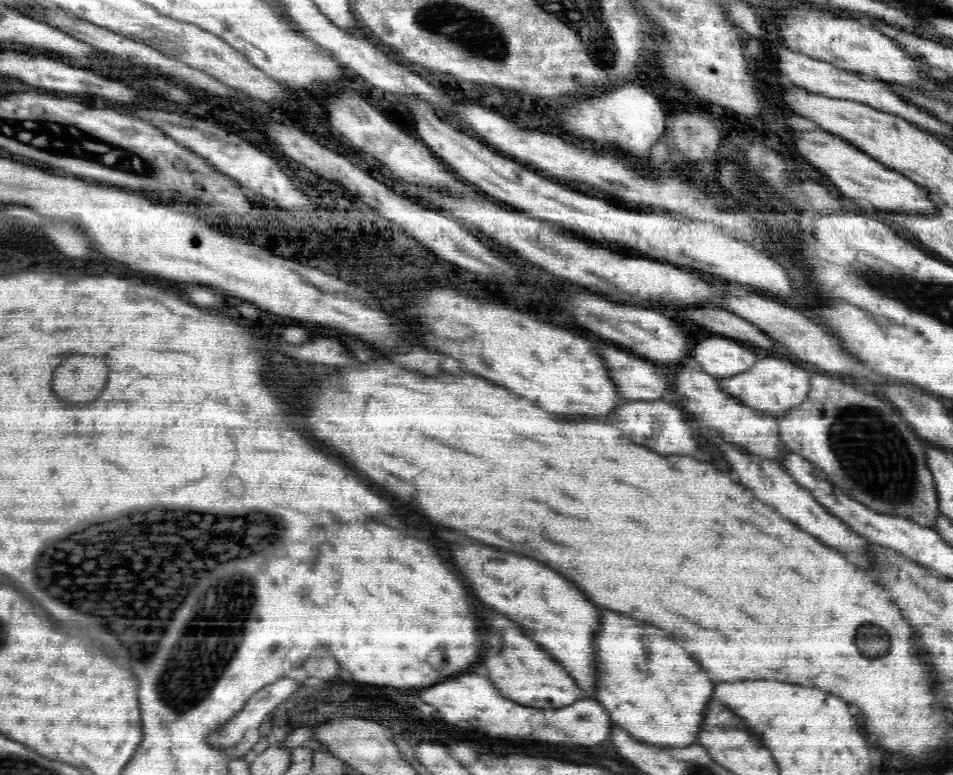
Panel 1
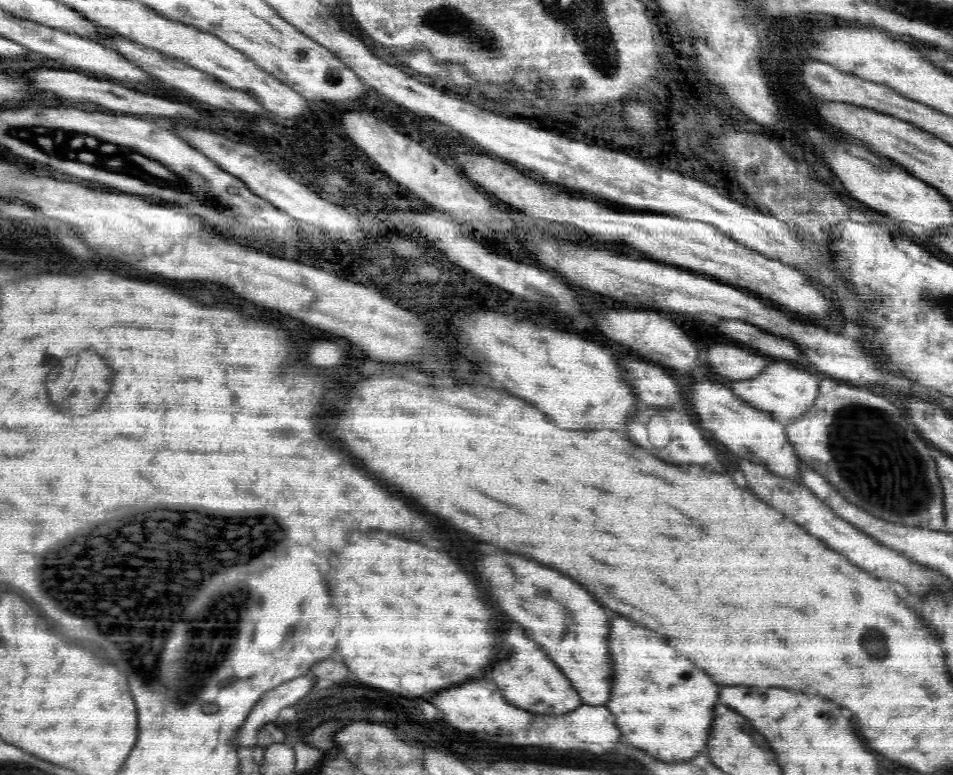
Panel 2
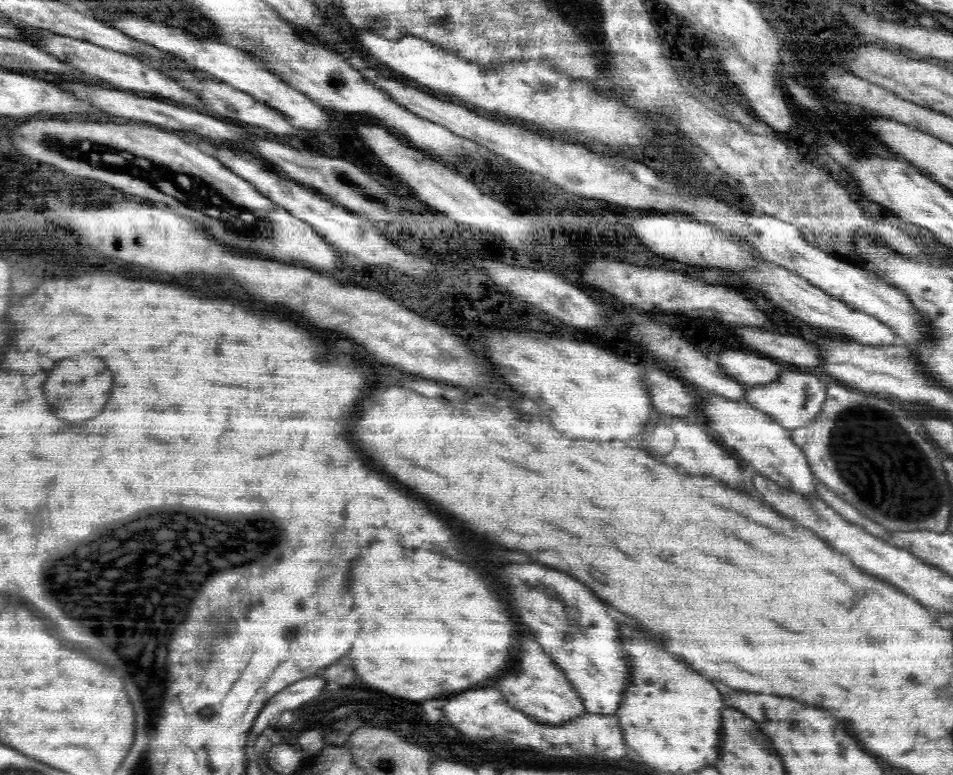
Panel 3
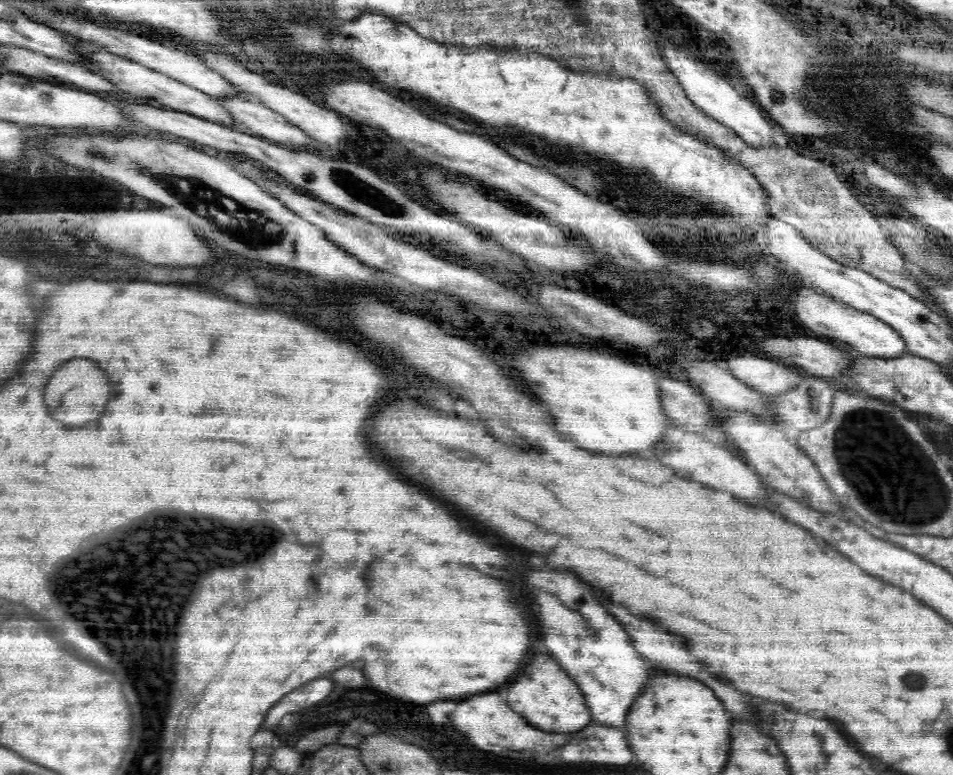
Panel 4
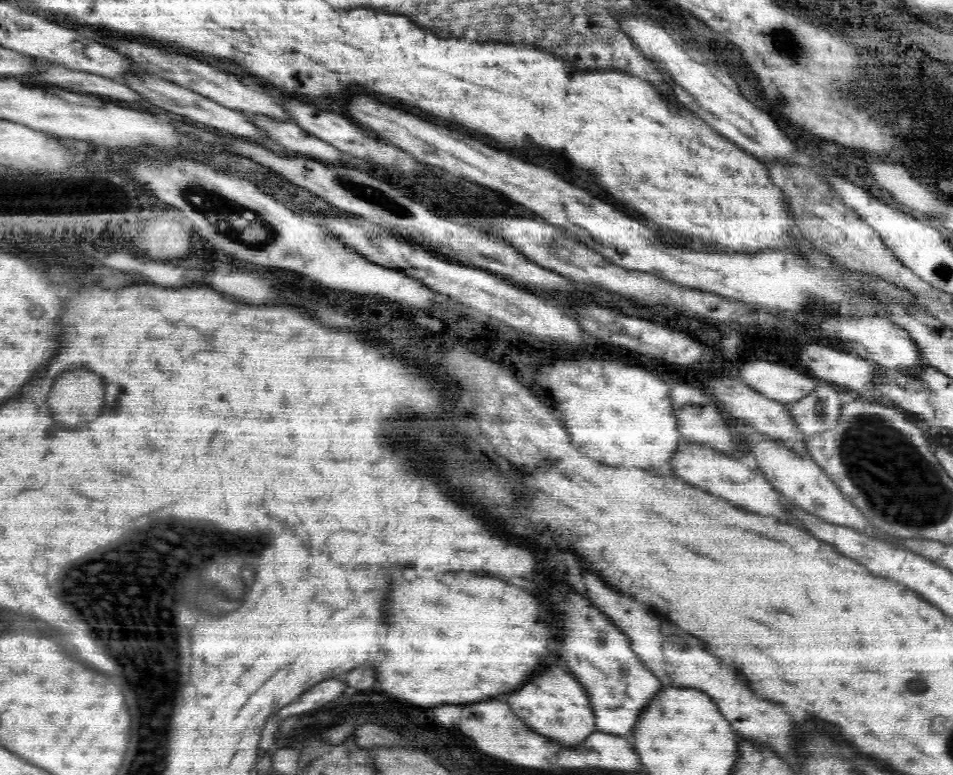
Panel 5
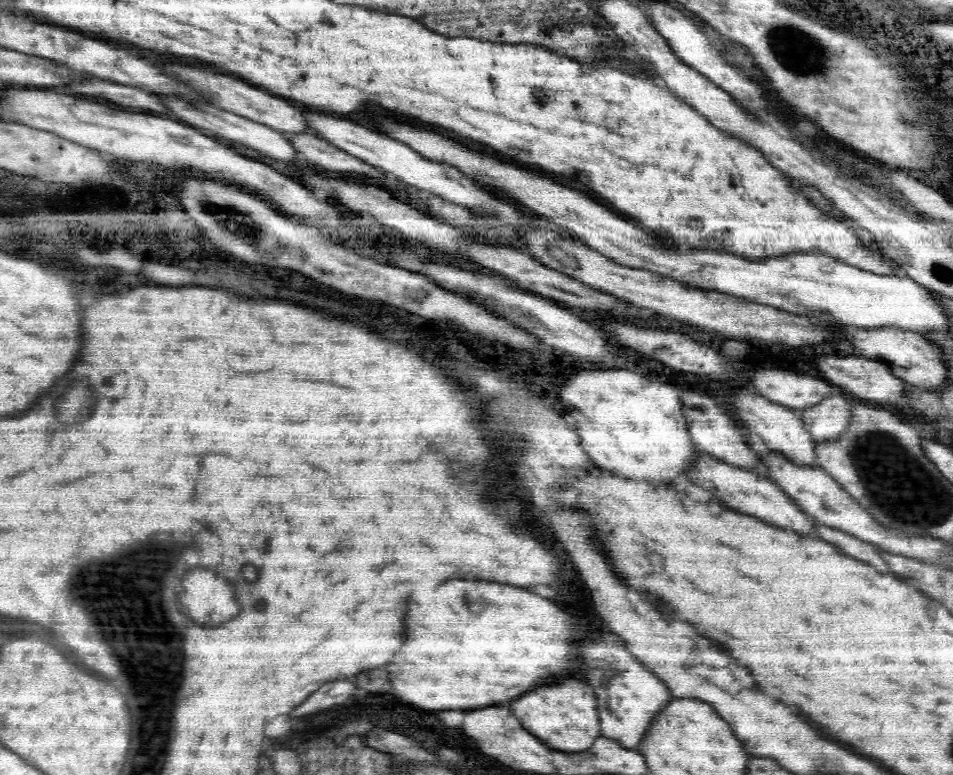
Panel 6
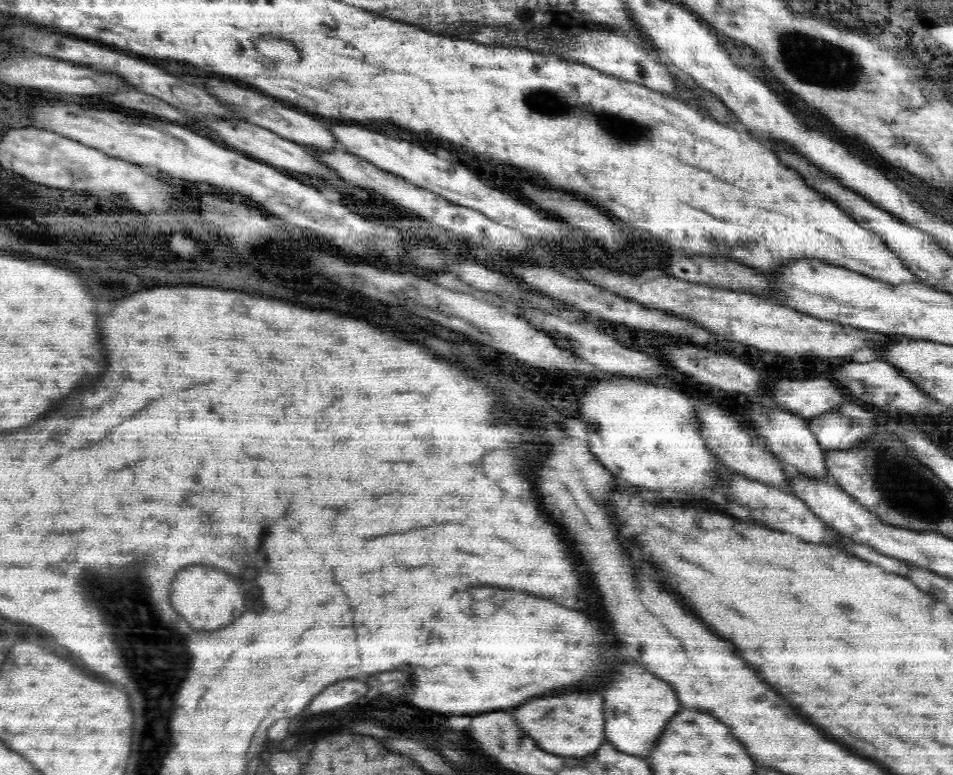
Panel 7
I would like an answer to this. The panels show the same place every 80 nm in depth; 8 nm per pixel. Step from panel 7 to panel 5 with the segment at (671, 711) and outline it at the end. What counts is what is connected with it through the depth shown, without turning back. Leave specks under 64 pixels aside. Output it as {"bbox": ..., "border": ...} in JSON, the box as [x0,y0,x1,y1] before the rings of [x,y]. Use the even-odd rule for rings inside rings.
{"bbox":[548,588,661,739],"border":[[[554,588],[548,592],[550,606],[562,620],[560,654],[568,664],[572,676],[584,684],[594,709],[596,728],[606,734],[630,739],[642,712],[650,706],[652,698],[660,692],[661,681],[648,671],[640,657],[631,649],[628,636],[624,636],[610,620],[600,614],[586,598],[568,588]]]}

